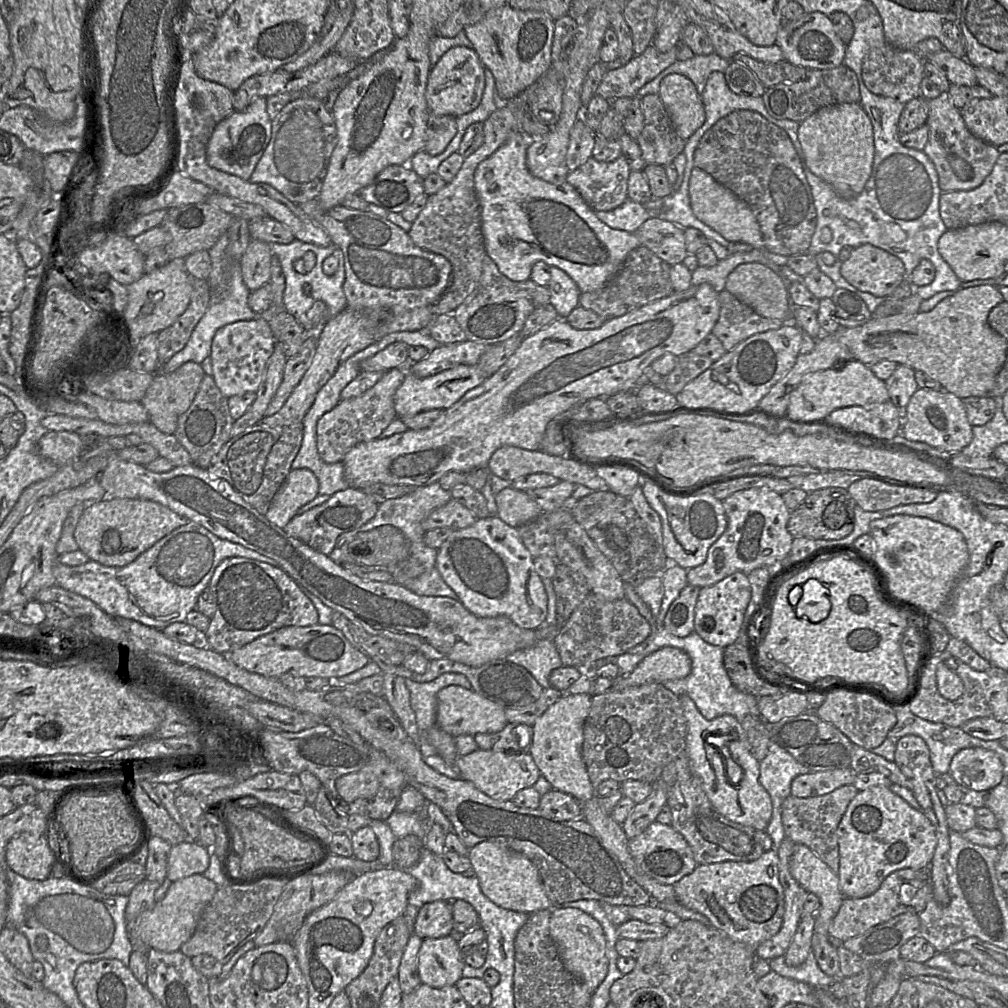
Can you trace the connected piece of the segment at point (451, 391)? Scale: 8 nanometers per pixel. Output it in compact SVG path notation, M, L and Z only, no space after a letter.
M410 360L402 367L405 379L394 394L394 408L398 418L412 416L432 409L448 409L470 389L482 384L486 378L475 365L458 365L432 376L419 378L409 371Z

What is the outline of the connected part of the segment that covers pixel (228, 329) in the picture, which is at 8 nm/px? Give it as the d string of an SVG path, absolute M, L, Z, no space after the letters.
M260 317L237 321L217 330L209 358L212 364L212 378L226 397L256 392L261 384L266 363L275 348L275 338L267 321Z

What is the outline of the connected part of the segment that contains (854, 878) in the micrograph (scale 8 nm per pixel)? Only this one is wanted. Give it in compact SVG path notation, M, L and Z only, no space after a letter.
M870 787L859 791L849 803L837 828L839 847L839 888L846 898L865 898L875 893L883 880L900 869L926 870L937 845L935 829L923 811L912 808L888 787Z

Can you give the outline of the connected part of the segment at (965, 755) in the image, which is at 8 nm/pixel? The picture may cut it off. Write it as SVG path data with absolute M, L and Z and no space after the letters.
M966 748L953 756L948 773L962 788L990 791L1002 781L1003 763L993 751Z

